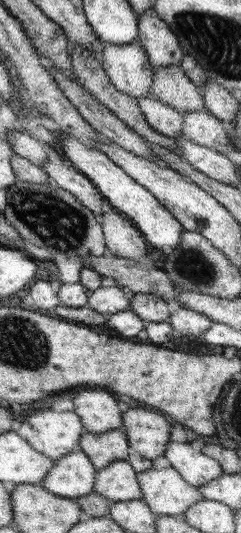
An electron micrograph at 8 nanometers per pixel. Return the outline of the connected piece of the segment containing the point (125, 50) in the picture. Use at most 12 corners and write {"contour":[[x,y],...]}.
{"contour":[[139,43],[106,44],[100,61],[120,92],[138,100],[156,70]]}

